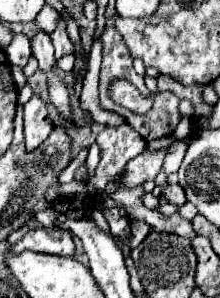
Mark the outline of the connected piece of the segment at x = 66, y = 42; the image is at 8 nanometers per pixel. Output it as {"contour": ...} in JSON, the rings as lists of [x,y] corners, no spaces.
{"contour":[[[60,22],[58,28],[52,32],[52,42],[54,42],[56,58],[62,58],[66,54],[74,54],[74,46],[66,34],[66,24]]]}

